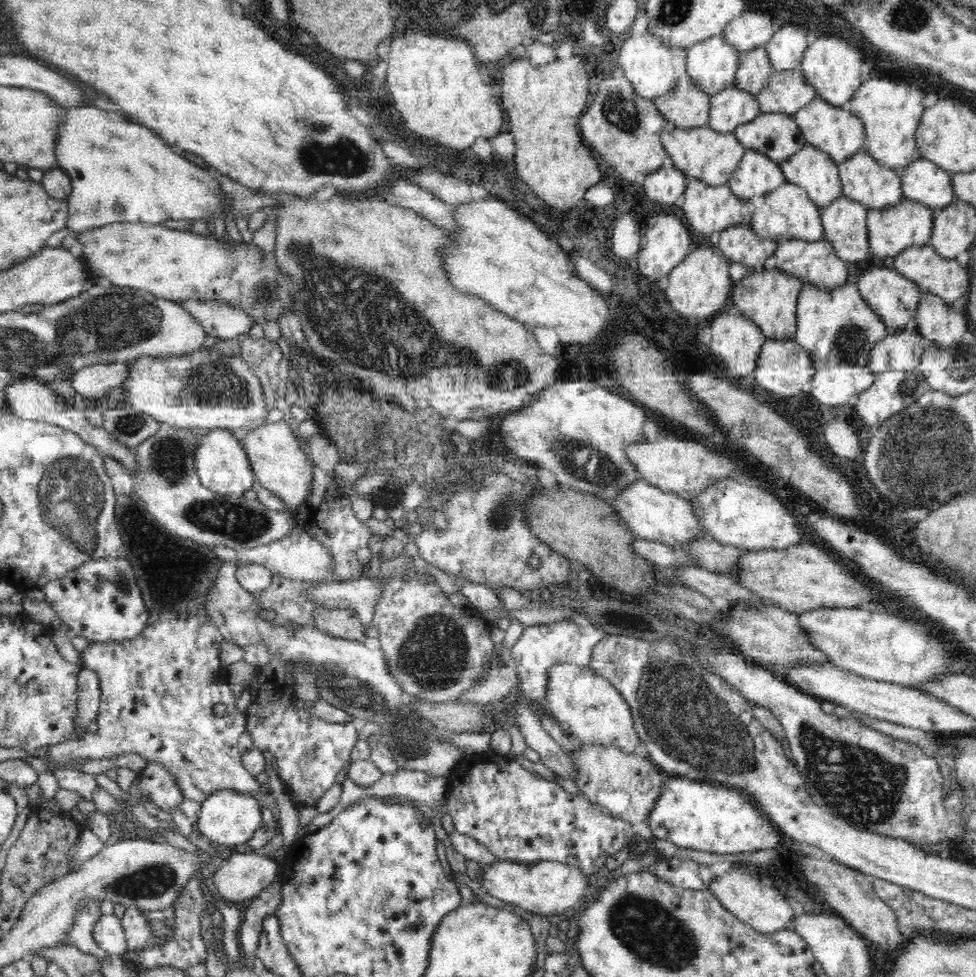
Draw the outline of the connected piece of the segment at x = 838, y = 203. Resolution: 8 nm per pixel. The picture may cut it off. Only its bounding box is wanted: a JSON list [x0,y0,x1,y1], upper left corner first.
[821,194,871,263]

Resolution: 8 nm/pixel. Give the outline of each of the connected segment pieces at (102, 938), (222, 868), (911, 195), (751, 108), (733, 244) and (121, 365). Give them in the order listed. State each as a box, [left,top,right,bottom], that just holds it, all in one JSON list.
[[94,912,127,958],[214,853,279,902],[900,158,954,209],[708,84,761,132],[718,223,776,269],[69,361,130,400]]

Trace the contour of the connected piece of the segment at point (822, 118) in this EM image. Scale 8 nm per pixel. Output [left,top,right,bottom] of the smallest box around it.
[793,96,867,165]

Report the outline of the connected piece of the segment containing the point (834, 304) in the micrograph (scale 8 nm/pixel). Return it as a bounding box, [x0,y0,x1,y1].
[796,283,889,370]

